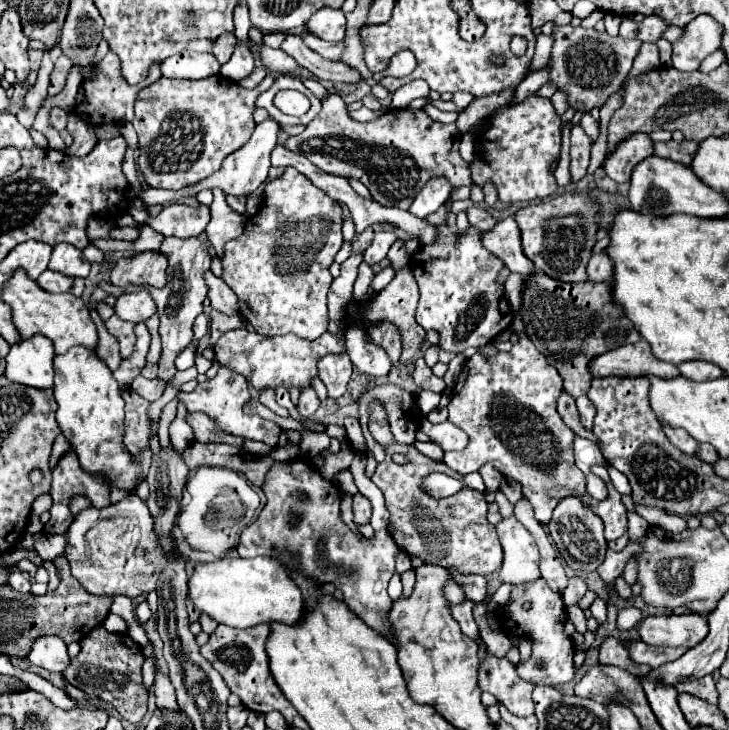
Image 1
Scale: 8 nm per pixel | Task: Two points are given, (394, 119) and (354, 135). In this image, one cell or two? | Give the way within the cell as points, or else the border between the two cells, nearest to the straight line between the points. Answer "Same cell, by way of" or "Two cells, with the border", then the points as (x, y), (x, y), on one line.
Same cell, by way of (387, 118), (373, 132)

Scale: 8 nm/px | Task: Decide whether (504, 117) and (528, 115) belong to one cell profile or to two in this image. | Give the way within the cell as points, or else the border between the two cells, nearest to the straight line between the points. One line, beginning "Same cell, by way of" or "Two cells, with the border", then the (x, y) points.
Same cell, by way of (526, 111)

